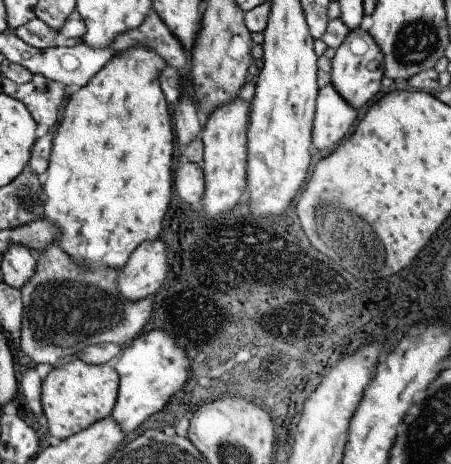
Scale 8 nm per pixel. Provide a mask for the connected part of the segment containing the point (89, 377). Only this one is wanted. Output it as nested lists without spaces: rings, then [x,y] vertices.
[[[73,356],[60,368],[51,370],[40,384],[40,403],[47,430],[61,441],[110,416],[118,391],[118,376],[111,363],[92,365]]]

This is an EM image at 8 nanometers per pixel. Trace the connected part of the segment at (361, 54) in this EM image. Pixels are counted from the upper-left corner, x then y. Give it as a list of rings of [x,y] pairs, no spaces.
[[[360,27],[354,28],[347,33],[330,60],[330,83],[341,100],[350,104],[355,110],[363,108],[375,96],[379,87],[384,85],[383,61],[381,50],[371,35]]]

